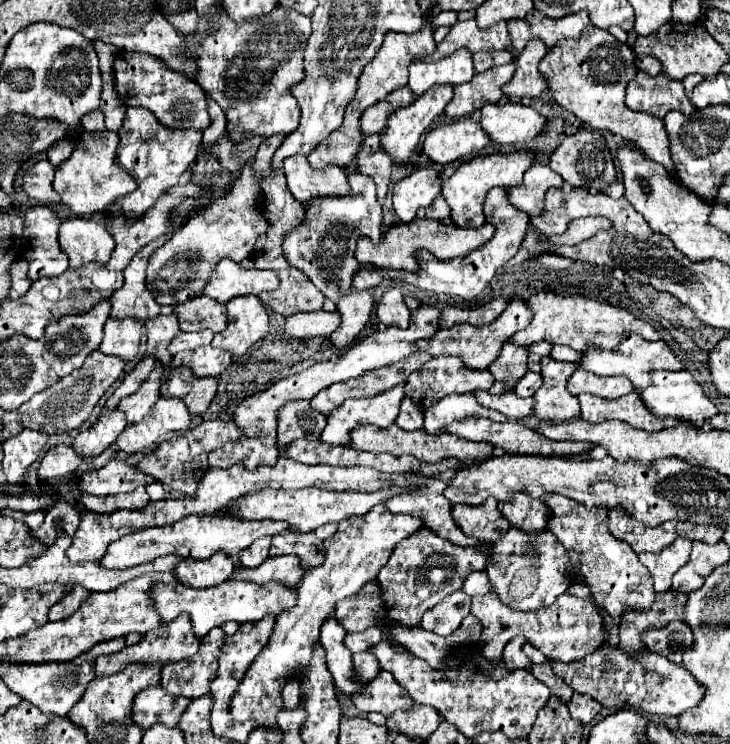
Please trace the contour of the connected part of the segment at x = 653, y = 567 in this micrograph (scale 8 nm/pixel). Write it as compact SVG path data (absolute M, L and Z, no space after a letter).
M676 538L674 544L664 548L662 552L656 554L640 554L642 564L648 568L652 580L654 580L654 590L656 592L666 592L672 586L672 576L682 568L690 556L692 542L686 538Z

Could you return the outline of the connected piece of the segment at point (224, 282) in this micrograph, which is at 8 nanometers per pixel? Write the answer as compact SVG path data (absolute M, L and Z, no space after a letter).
M222 260L202 292L226 304L236 296L260 294L262 290L274 290L274 288L278 288L278 274L274 270L242 268L232 260Z

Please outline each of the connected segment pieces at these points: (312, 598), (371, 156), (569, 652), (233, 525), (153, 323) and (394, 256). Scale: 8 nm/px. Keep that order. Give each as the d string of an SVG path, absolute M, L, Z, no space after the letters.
M378 504L368 514L350 516L338 524L338 532L324 542L326 560L302 578L298 588L298 604L280 616L276 616L274 632L266 648L248 668L238 690L230 700L230 714L238 722L254 720L258 728L278 728L278 714L282 710L282 688L296 676L296 668L306 666L312 656L312 648L318 642L322 620L334 614L338 600L356 594L368 580L374 580L378 570L388 562L394 544L404 540L414 530L422 528L422 522L414 516L392 514L386 506Z
M368 136L364 142L364 150L366 150L366 166L360 168L362 174L368 174L374 178L376 188L378 188L378 200L384 202L388 184L390 184L390 170L392 170L392 160L390 156L386 156L386 152L380 146L380 136Z
M484 594L472 598L472 614L482 622L482 654L488 660L500 660L502 650L510 638L522 634L550 660L574 662L596 650L606 642L606 634L602 632L602 616L598 608L590 600L580 600L570 594L558 596L558 600L548 608L538 608L532 612L520 612L506 604L502 604L496 596Z
M214 512L214 514L206 514L206 516L186 516L170 526L146 528L146 530L128 534L122 540L112 542L106 556L100 560L100 564L106 568L130 568L130 566L138 566L138 564L150 562L150 560L166 556L166 554L180 554L184 558L206 560L214 552L226 552L228 556L236 558L254 540L258 540L262 536L284 534L286 530L290 530L290 524L286 524L286 522L234 520L234 516L222 516L222 512Z
M160 314L160 316L150 318L144 326L146 326L146 336L148 336L148 352L158 356L162 364L168 364L172 356L166 348L180 330L178 320L174 320L174 314Z
M412 220L408 224L396 224L384 232L384 238L380 244L372 244L368 238L358 240L356 258L360 262L370 262L378 268L402 268L416 272L418 270L418 250L428 250L438 260L452 260L458 256L466 256L472 250L478 250L478 246L486 244L494 236L494 226L484 224L480 228L458 228L454 224L444 224L438 220Z

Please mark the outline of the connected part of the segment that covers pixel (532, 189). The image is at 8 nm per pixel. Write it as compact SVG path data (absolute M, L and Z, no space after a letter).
M534 164L526 170L520 186L508 188L508 200L528 216L538 216L538 212L542 212L548 188L562 188L562 184L562 178L546 164Z

